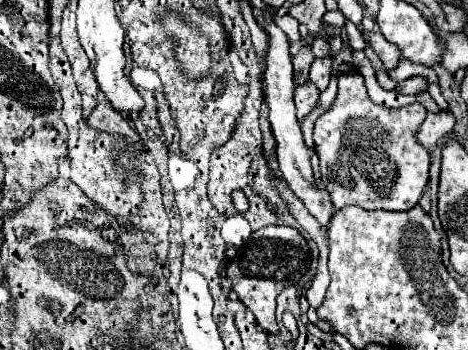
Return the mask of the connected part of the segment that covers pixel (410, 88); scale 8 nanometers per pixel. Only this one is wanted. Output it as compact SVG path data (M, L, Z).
M413 76L413 78L407 78L407 80L399 82L399 84L397 84L397 90L399 90L401 94L417 94L417 92L425 90L425 86L427 86L427 80L425 80L425 78Z

